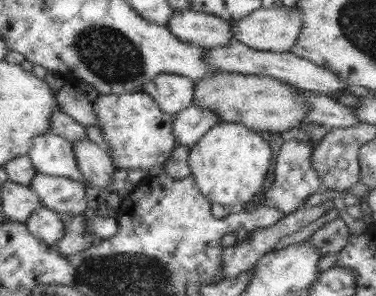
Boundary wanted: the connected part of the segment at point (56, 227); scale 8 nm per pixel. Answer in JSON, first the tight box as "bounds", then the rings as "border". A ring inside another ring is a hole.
{"bounds":[24,207,66,246],"border":[[[37,207],[37,211],[33,211],[24,223],[31,235],[50,246],[55,245],[59,239],[63,239],[66,231],[58,212],[45,207]]]}

